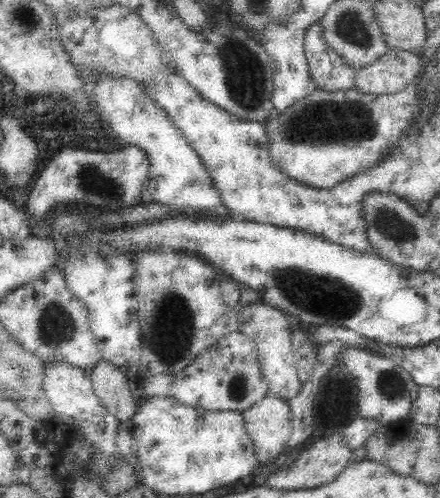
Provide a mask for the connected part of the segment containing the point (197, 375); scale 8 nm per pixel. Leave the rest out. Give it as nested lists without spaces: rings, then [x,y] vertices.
[[[235,329],[218,339],[210,348],[201,350],[181,373],[175,374],[170,393],[180,404],[205,411],[244,412],[261,398],[268,396],[269,386],[263,380],[258,363],[256,343]]]

